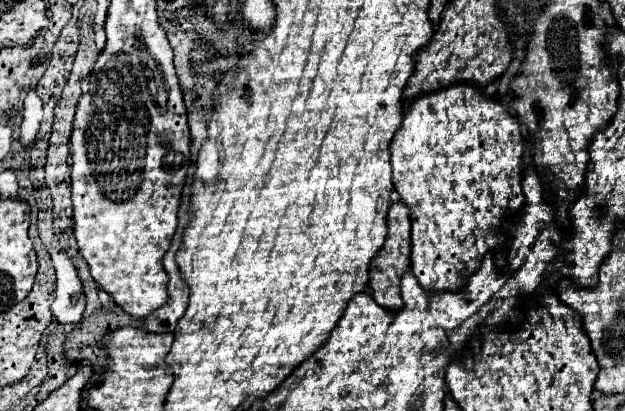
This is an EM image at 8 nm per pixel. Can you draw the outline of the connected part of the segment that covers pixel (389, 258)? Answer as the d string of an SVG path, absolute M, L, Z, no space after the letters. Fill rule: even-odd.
M395 201L389 207L387 213L387 239L385 245L379 249L379 253L373 257L369 265L369 287L373 291L373 299L391 311L399 311L403 307L401 295L399 295L399 281L401 275L409 269L409 255L411 255L411 221L409 221L409 209L403 201Z

